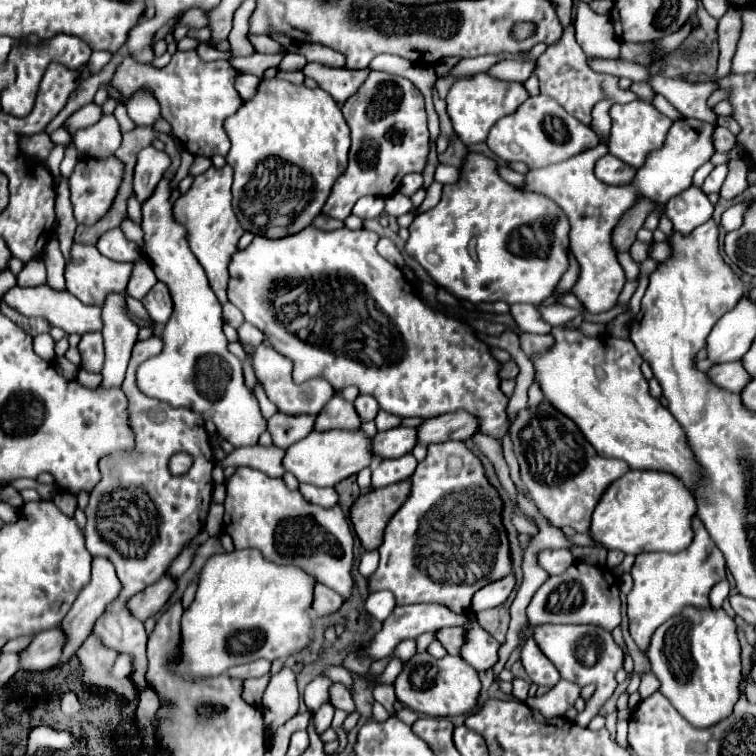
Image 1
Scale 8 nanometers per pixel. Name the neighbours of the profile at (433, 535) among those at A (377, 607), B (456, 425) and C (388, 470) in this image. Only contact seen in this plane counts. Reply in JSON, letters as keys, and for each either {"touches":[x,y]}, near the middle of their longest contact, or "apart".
{"A":{"touches":[386,590]},"B":{"touches":[444,441]},"C":{"touches":[413,471]}}

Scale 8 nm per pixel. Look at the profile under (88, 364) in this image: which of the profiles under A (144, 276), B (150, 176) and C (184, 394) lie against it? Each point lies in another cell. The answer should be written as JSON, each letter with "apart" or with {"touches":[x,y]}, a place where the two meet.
{"A":"apart","B":"apart","C":"apart"}

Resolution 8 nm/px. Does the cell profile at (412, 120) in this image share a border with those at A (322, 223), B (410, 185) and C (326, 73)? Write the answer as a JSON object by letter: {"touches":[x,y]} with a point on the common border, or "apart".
{"A":{"touches":[332,217]},"B":{"touches":[404,176]},"C":{"touches":[355,91]}}

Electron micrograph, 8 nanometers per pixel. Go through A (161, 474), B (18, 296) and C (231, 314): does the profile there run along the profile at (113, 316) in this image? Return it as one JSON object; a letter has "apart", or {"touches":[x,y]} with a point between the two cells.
{"A":{"touches":[128,362]},"B":{"touches":[100,318]},"C":"apart"}

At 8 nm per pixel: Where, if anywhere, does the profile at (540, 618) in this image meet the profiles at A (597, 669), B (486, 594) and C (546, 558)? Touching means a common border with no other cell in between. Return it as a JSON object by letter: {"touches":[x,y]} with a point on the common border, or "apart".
{"A":{"touches":[574,624]},"B":"apart","C":{"touches":[564,570]}}

